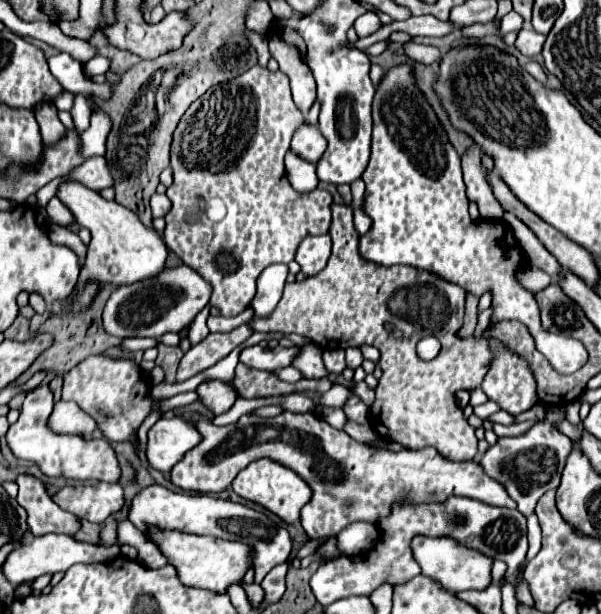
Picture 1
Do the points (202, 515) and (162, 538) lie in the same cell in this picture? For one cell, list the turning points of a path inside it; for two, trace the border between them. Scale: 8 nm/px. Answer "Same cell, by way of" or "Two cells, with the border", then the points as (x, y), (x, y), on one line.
Two cells, with the border (143, 532), (147, 532), (149, 527), (155, 527), (169, 529), (173, 532), (186, 532), (194, 535), (217, 537), (228, 541), (239, 541), (248, 546)

